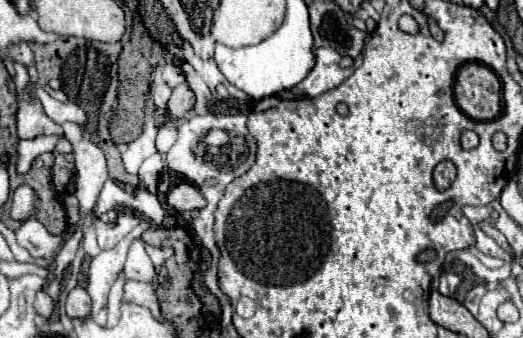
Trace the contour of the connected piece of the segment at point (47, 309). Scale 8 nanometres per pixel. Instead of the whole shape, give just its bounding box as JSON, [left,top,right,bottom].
[34,291,54,319]

